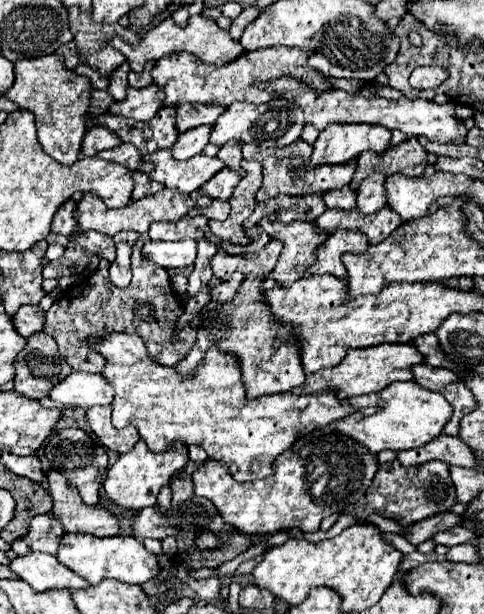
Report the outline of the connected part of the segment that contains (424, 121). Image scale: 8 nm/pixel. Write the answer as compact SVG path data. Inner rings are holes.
M282 76L274 82L264 82L258 84L260 90L276 90L284 98L294 100L298 106L302 106L306 124L314 124L318 130L324 130L328 124L380 124L390 130L400 130L408 138L412 136L424 136L432 142L440 144L462 144L466 142L468 128L464 126L462 120L456 118L454 114L454 104L436 104L432 100L408 100L408 98L398 98L398 100L386 100L386 98L364 98L364 96L354 96L344 90L324 90L318 92L306 82L296 82L290 76Z

